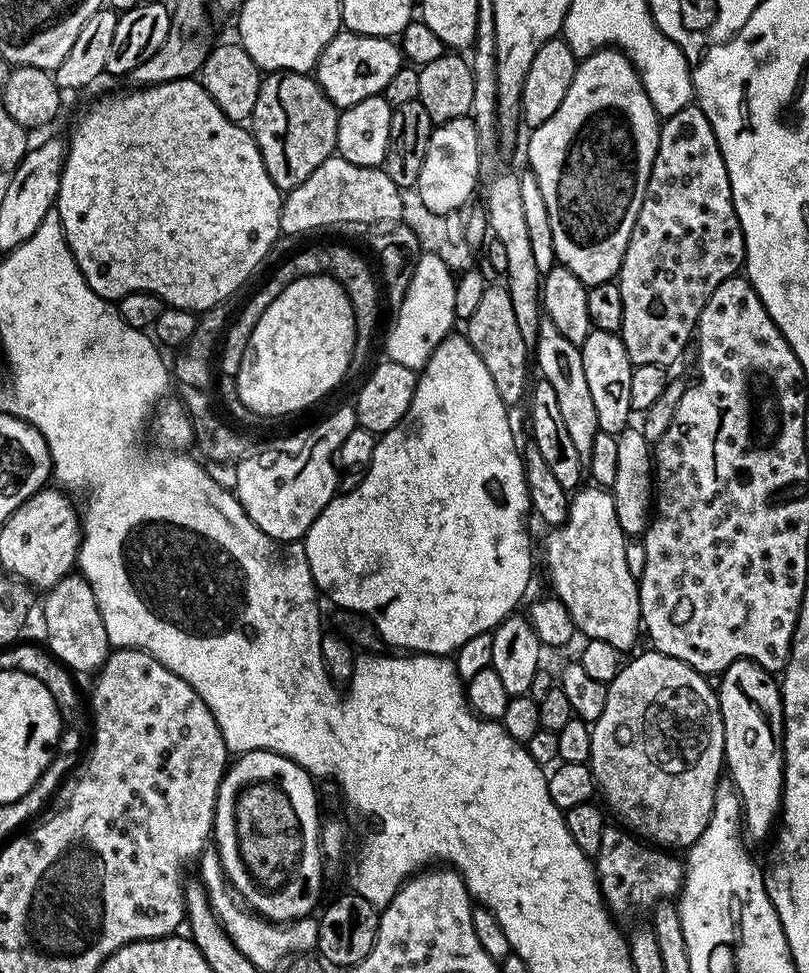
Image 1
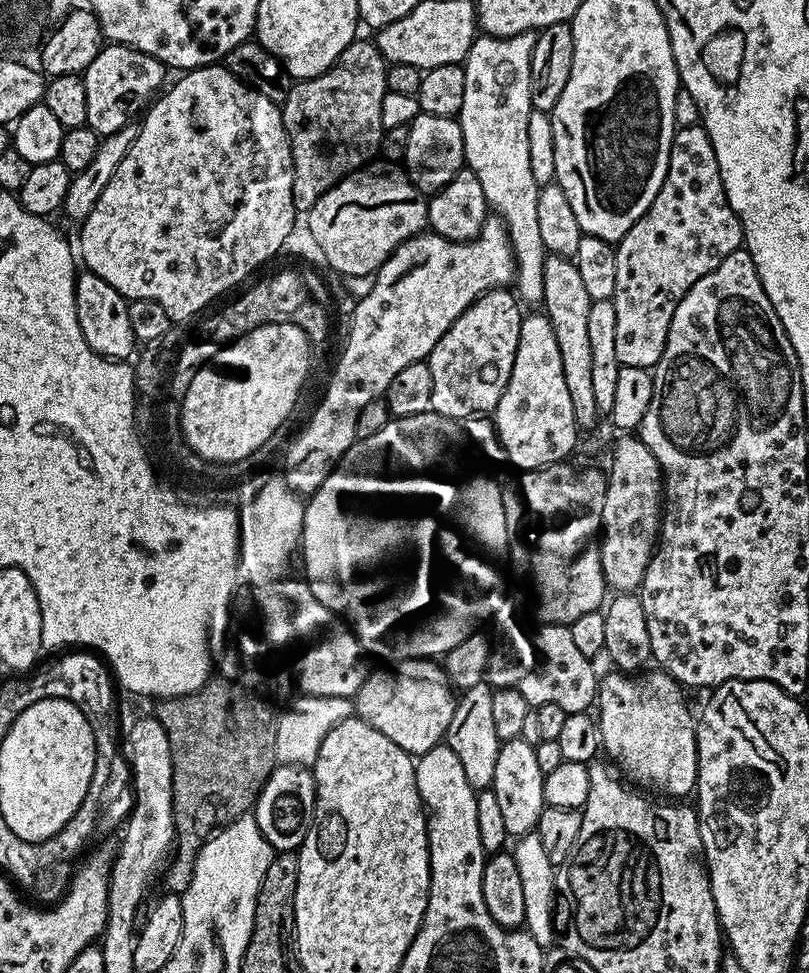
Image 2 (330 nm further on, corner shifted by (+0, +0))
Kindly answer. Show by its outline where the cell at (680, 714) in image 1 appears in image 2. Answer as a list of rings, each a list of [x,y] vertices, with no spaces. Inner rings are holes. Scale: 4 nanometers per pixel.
[[[612,670],[605,680],[603,677],[599,681],[598,723],[602,752],[617,769],[620,767],[625,772],[623,775],[633,785],[657,788],[668,798],[688,798],[696,791],[697,721],[694,712],[692,716],[688,709],[685,689],[681,684],[667,672],[655,671],[625,674]]]

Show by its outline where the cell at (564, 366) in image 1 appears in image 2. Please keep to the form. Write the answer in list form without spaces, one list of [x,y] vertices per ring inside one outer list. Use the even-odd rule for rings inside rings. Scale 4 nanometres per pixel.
[[[523,32],[510,38],[477,35],[468,56],[462,65],[466,78],[466,95],[462,98],[462,110],[458,117],[464,139],[464,163],[477,175],[482,191],[495,215],[499,216],[512,243],[512,254],[516,258],[514,288],[525,305],[544,303],[544,258],[546,249],[542,234],[538,231],[538,194],[541,185],[534,182],[530,171],[530,138],[526,138],[526,126],[533,112],[530,94],[530,58],[536,36]]]

